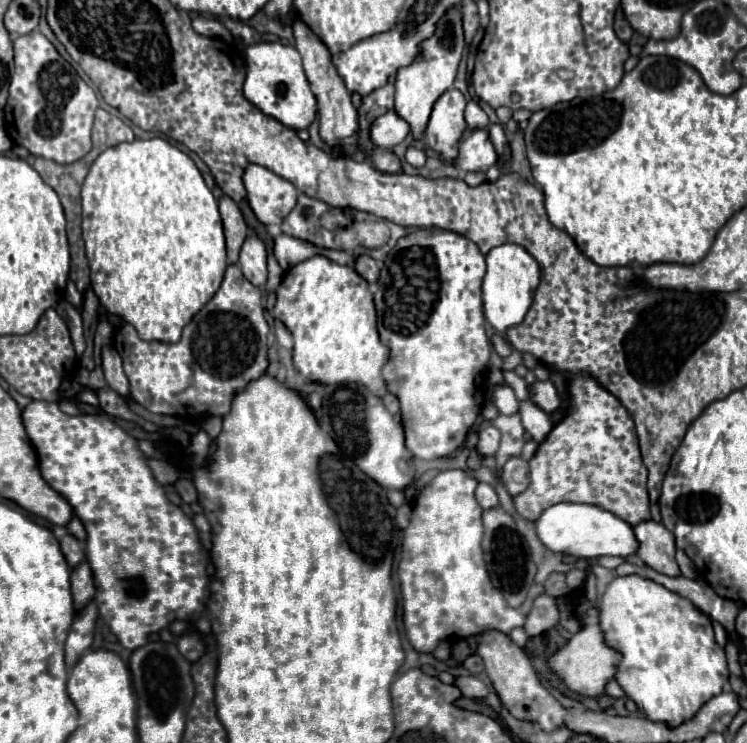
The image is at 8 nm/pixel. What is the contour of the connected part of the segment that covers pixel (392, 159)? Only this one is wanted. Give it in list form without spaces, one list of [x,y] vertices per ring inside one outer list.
[[[374,147],[372,159],[374,159],[376,169],[380,169],[380,171],[386,171],[386,173],[400,173],[400,171],[402,171],[398,157],[396,157],[392,151],[388,151],[388,149],[378,149],[378,147]]]

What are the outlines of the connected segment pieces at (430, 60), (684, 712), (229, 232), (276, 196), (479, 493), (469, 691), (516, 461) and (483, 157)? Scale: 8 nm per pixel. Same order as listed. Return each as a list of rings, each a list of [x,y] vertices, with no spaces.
[[[456,5],[452,11],[448,11],[448,15],[444,15],[444,19],[440,19],[440,23],[436,27],[436,35],[432,35],[432,39],[426,39],[420,45],[420,55],[416,57],[416,63],[412,63],[408,67],[402,67],[398,71],[396,83],[394,83],[396,85],[394,111],[410,125],[410,135],[416,141],[424,135],[424,129],[428,125],[432,107],[438,101],[438,97],[442,93],[446,93],[448,89],[452,89],[462,51],[464,51],[462,13],[460,13],[460,7]]]
[[[640,575],[616,577],[606,593],[600,599],[600,627],[606,635],[610,647],[622,653],[622,663],[616,673],[616,681],[626,691],[626,697],[632,699],[648,719],[656,719],[662,723],[682,723],[684,719],[692,719],[692,715],[712,697],[722,693],[724,683],[728,681],[728,667],[724,649],[718,647],[714,639],[712,621],[704,615],[692,601],[672,593],[664,585],[644,579]]]
[[[224,195],[218,203],[220,203],[220,215],[222,215],[222,223],[224,223],[224,235],[226,235],[228,265],[234,265],[234,263],[238,263],[240,247],[246,241],[248,227],[242,219],[242,213],[240,213],[238,205],[230,197]]]
[[[250,163],[242,175],[248,191],[248,203],[260,223],[282,223],[284,215],[296,205],[298,189],[284,177],[272,173],[262,165]]]
[[[480,483],[478,485],[478,489],[476,489],[476,501],[482,505],[482,509],[492,509],[492,507],[500,505],[494,487],[488,485],[488,483]]]
[[[468,675],[468,677],[458,677],[458,679],[456,679],[456,687],[458,687],[466,697],[484,699],[484,697],[488,695],[486,685],[484,685],[480,679],[472,677],[472,675]]]
[[[512,457],[508,459],[508,463],[502,469],[500,481],[504,483],[504,487],[508,489],[508,493],[514,497],[520,491],[524,491],[528,487],[528,463],[520,457]]]
[[[470,129],[462,143],[460,143],[460,155],[454,161],[454,167],[464,171],[486,171],[490,165],[498,161],[498,153],[488,137],[488,129]]]

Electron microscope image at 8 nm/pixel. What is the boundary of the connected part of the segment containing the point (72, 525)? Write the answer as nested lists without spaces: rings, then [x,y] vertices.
[[[72,517],[72,521],[66,525],[66,529],[68,529],[68,533],[76,535],[76,539],[80,539],[80,541],[86,539],[86,529],[78,517]]]

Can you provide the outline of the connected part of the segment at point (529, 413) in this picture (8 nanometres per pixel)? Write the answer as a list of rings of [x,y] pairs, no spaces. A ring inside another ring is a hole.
[[[530,401],[520,403],[520,417],[522,417],[522,425],[528,433],[530,439],[534,439],[536,443],[542,443],[548,433],[552,431],[552,419],[548,413],[544,413],[540,407],[536,407]]]

